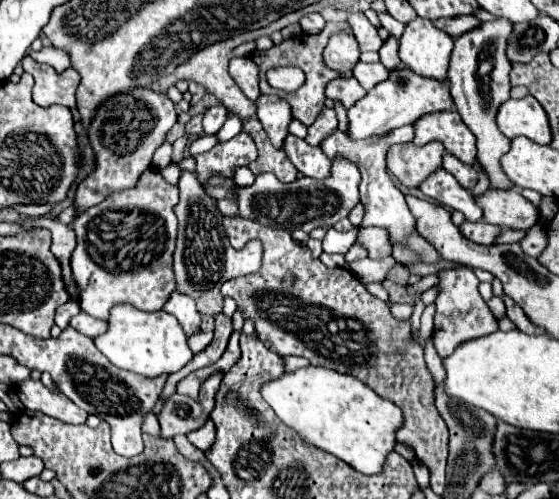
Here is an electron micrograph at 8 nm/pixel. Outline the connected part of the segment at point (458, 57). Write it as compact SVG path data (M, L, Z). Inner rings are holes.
M497 19L491 23L485 23L485 27L479 27L477 31L469 31L469 35L461 35L461 39L455 39L453 59L449 65L449 93L453 97L453 103L463 117L465 125L473 131L477 137L477 159L481 163L481 169L489 177L491 189L511 189L513 183L507 179L507 175L501 169L501 157L509 151L511 141L505 139L505 135L497 127L497 111L501 103L509 99L511 83L509 83L509 71L511 65L505 59L505 47L507 39L513 31L513 25L507 19Z

